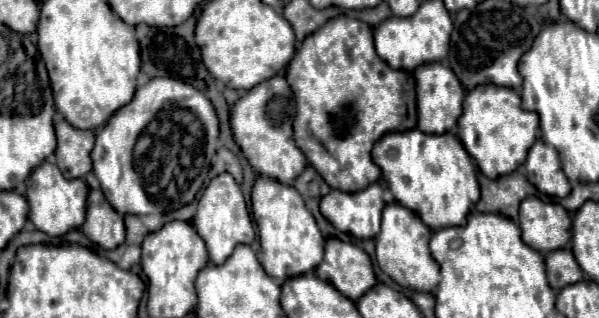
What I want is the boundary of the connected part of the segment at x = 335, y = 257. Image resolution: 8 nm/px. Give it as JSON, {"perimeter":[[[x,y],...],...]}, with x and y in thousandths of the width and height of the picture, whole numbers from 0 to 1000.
{"perimeter":[[[564,748],[544,755],[541,818],[528,862],[591,950],[628,893],[618,805],[594,767]]]}

